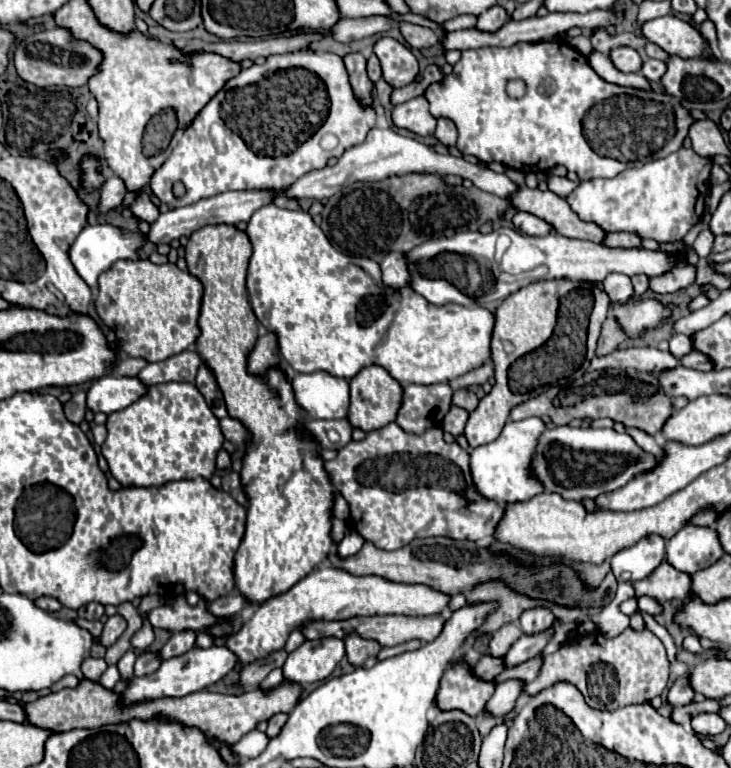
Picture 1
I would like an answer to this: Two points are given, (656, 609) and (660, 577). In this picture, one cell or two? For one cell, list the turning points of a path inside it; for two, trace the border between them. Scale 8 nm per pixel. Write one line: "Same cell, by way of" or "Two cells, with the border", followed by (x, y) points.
Two cells, with the border (637, 598), (648, 596), (656, 599), (656, 601), (659, 601), (662, 604)

